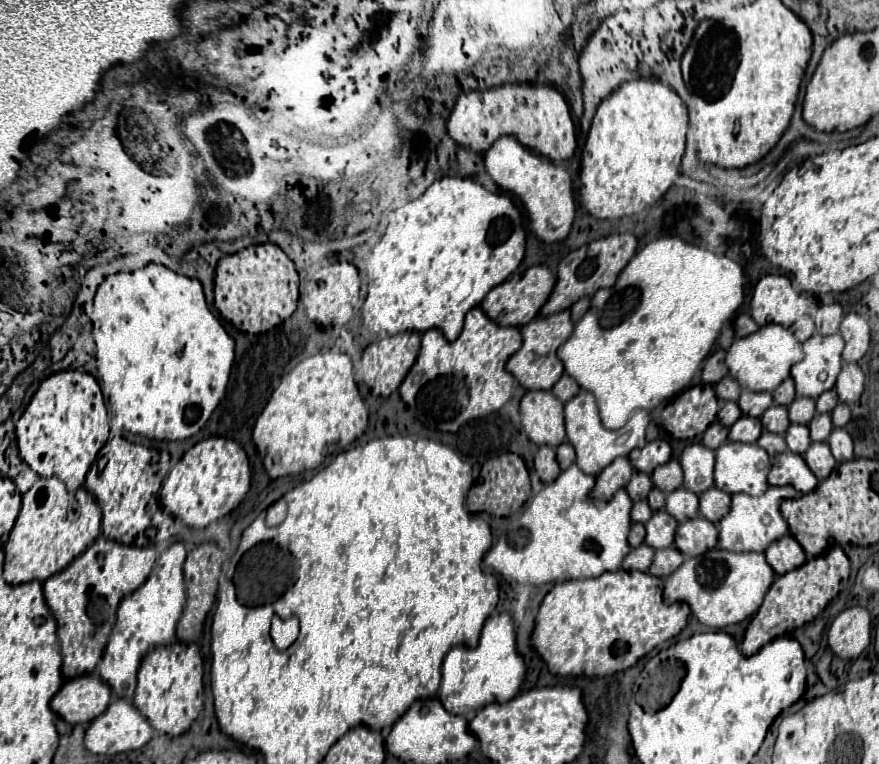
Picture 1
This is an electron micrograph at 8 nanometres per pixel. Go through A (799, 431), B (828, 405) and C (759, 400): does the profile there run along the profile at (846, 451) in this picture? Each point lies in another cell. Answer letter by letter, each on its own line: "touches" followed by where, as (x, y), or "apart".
A: apart
B: apart
C: apart

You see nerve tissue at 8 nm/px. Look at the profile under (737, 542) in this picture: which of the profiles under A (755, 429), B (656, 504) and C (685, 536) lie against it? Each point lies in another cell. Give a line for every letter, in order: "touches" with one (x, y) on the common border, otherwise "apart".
A: apart
B: apart
C: touches (717, 534)

